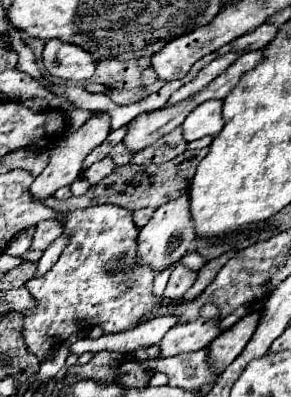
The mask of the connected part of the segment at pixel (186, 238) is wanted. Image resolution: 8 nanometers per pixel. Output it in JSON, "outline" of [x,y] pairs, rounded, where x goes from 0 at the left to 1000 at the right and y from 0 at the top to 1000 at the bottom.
{"outline":[[[629,489],[622,499],[540,524],[526,549],[485,574],[471,594],[464,665],[478,670],[498,665],[498,670],[519,670],[519,680],[553,685],[595,670],[601,660],[615,660],[656,630],[663,605],[670,605],[670,574],[663,574],[663,554],[649,539],[649,489]]]}

